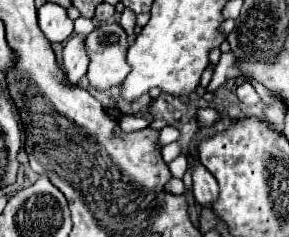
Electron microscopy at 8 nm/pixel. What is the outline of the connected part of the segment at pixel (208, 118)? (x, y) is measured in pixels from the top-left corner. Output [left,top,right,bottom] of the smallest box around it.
[198,108,220,126]

